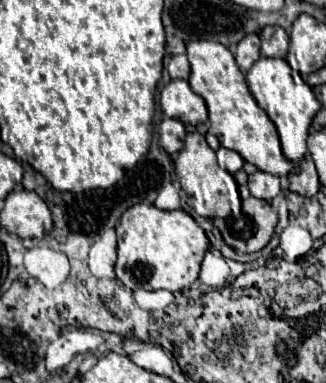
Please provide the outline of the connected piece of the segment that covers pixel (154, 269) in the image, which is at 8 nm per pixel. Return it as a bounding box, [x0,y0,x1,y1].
[116,202,210,292]

